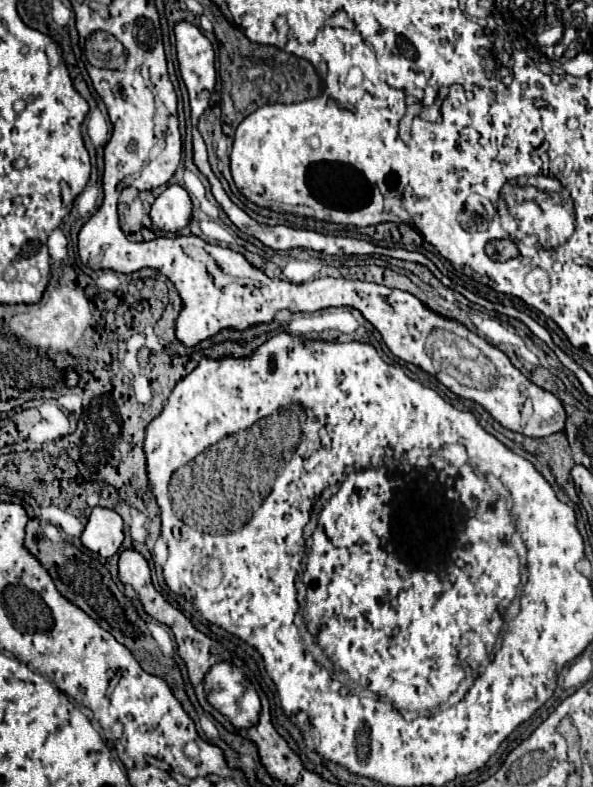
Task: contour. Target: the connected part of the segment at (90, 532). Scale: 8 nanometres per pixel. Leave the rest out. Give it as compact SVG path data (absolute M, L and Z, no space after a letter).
M95 507L81 535L81 543L101 557L115 555L123 543L123 519L111 509Z

